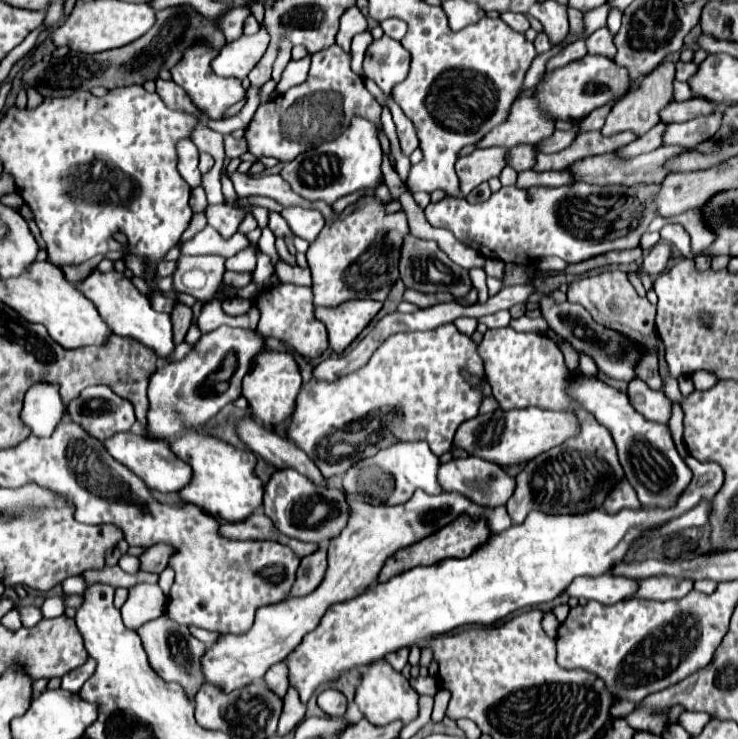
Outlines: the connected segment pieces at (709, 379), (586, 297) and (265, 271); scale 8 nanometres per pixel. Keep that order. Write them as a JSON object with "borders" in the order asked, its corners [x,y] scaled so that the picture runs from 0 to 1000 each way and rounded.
{"borders":[[[[947,501],[947,503],[939,506],[939,517],[942,517],[944,528],[961,528],[974,517],[974,512],[969,512],[969,506],[963,506],[963,503]]],[[[831,365],[831,368],[817,368],[812,373],[798,373],[790,379],[779,379],[771,384],[768,392],[768,406],[787,411],[806,436],[831,444],[836,449],[850,449],[858,460],[871,465],[871,484],[863,495],[863,512],[869,512],[882,528],[896,528],[896,512],[893,512],[893,495],[890,495],[890,471],[888,471],[888,455],[885,455],[885,441],[888,441],[888,414],[877,406],[869,403],[858,384],[850,376],[850,368]]],[[[348,341],[348,360],[343,365],[343,382],[351,384],[351,387],[359,387],[367,373],[373,371],[373,363],[370,363],[370,355],[367,355],[367,346],[362,346],[359,341]]]]}

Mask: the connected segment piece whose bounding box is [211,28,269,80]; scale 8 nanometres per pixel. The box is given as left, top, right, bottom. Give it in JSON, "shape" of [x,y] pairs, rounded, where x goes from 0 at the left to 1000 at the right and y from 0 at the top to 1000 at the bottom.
{"shape":[[[351,38],[351,43],[343,49],[329,46],[318,57],[305,60],[299,65],[299,70],[286,84],[286,92],[294,103],[329,108],[337,100],[337,95],[346,89],[346,84],[356,76],[362,60],[364,49],[356,38]]]}

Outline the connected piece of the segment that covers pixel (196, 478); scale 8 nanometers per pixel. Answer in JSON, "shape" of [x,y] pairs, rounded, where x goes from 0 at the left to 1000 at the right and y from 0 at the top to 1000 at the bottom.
{"shape":[[[264,582],[251,585],[245,593],[232,598],[232,609],[262,633],[259,655],[243,666],[251,679],[259,679],[308,706],[329,706],[356,685],[359,660],[354,647],[346,641],[348,617],[340,609],[324,609],[286,587]]]}

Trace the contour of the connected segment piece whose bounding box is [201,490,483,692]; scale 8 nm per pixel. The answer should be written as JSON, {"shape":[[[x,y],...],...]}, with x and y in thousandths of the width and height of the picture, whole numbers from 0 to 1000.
{"shape":[[[565,663],[551,682],[541,685],[505,685],[486,674],[476,674],[476,701],[470,714],[446,733],[446,769],[438,788],[416,806],[392,809],[378,817],[364,817],[348,823],[346,842],[337,855],[318,861],[318,858],[299,858],[275,885],[272,904],[280,926],[299,931],[302,936],[316,936],[343,926],[346,920],[356,920],[359,909],[386,893],[386,888],[405,874],[411,861],[432,844],[440,825],[454,815],[467,815],[492,804],[503,790],[511,788],[511,779],[519,763],[543,742],[551,742],[595,714],[606,712],[627,693],[652,701],[654,687],[641,682],[633,671],[622,666],[600,666],[595,671],[579,671],[573,663]]]}

